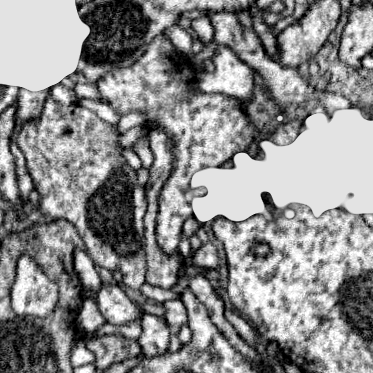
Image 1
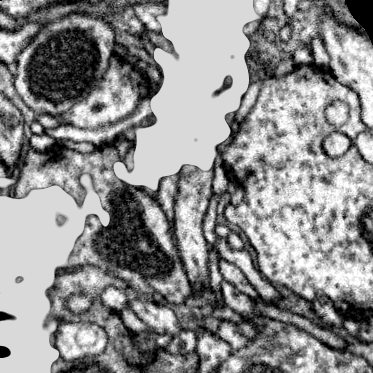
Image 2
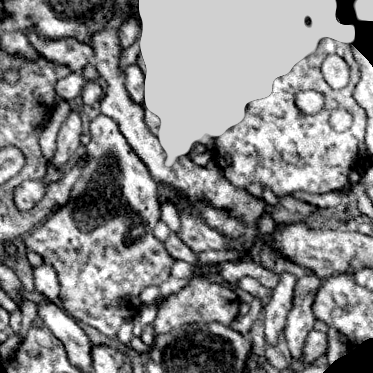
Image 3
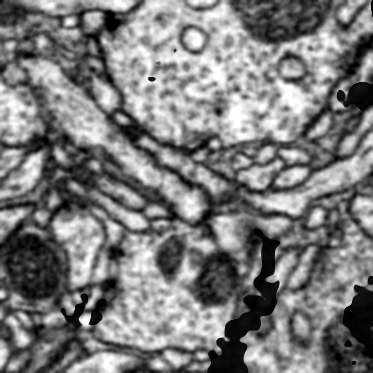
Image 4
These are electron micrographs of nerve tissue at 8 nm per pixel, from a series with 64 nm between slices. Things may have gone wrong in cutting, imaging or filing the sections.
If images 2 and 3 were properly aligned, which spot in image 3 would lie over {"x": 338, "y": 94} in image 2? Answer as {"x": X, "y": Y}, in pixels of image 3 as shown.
{"x": 354, "y": 131}

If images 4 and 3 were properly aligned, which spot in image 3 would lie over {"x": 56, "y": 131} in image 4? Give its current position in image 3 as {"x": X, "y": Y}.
{"x": 302, "y": 268}

